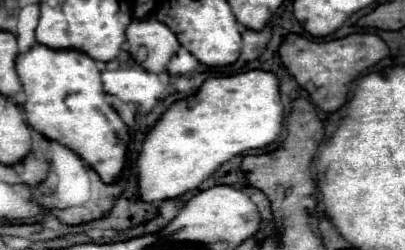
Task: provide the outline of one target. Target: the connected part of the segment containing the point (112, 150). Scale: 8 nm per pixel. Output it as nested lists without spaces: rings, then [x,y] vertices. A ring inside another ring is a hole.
[[[36,44],[18,54],[16,72],[26,92],[24,112],[28,124],[46,138],[74,150],[100,174],[104,182],[116,180],[124,166],[128,128],[106,102],[96,62],[74,48],[48,48],[44,44]]]

